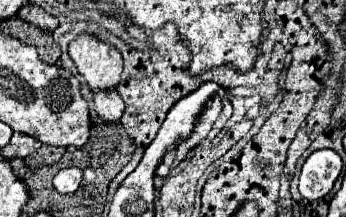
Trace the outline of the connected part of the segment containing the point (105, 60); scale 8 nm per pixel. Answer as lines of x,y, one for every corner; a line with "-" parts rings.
81,34
69,44
69,56
93,92
119,84
123,56
115,46
101,42
93,34

